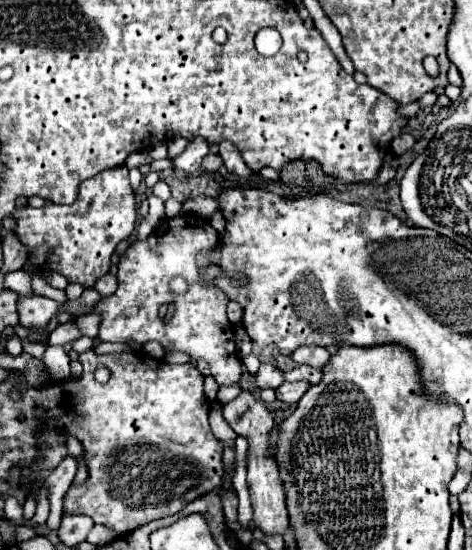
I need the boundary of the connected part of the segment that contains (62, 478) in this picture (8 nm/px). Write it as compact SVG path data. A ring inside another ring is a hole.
M67 454L63 458L63 462L51 472L51 476L45 480L45 484L49 486L49 502L51 502L51 514L47 518L49 528L57 530L61 524L61 516L63 516L63 498L65 492L69 490L73 476L77 472L77 458Z

